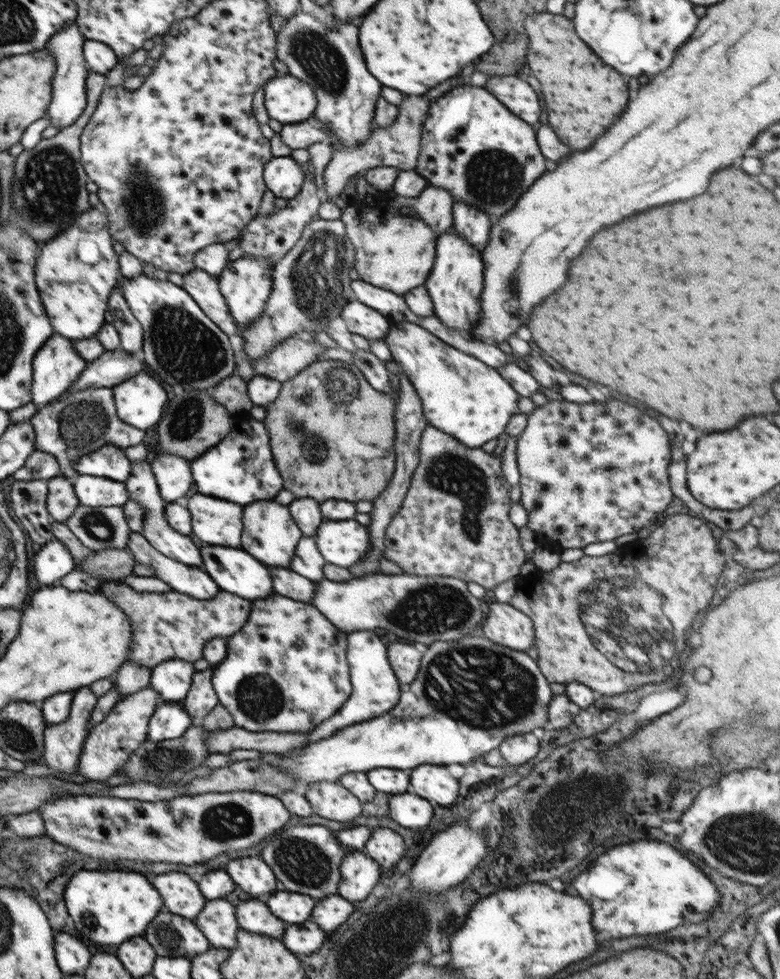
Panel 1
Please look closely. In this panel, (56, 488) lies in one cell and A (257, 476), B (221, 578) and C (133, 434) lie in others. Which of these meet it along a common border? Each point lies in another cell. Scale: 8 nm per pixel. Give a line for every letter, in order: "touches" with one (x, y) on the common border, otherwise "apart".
A: apart
B: apart
C: touches (66, 477)

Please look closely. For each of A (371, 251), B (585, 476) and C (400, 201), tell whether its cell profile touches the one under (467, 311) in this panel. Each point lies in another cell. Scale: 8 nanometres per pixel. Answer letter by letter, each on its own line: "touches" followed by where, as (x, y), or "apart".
A: touches (433, 261)
B: apart
C: touches (445, 232)

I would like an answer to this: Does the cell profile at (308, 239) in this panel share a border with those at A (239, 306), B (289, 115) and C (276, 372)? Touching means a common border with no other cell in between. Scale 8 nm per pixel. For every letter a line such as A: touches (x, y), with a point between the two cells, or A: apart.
A: touches (266, 301)
B: apart
C: touches (274, 346)

